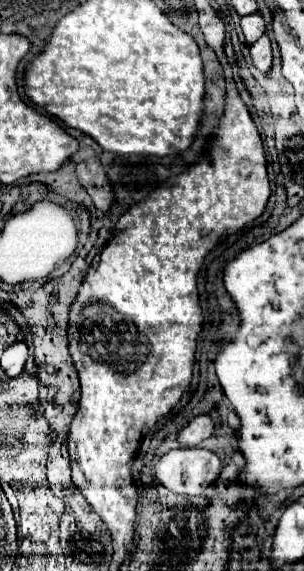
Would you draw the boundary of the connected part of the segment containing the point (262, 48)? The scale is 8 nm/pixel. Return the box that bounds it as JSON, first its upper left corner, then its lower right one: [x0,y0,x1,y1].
[250,34,272,72]

